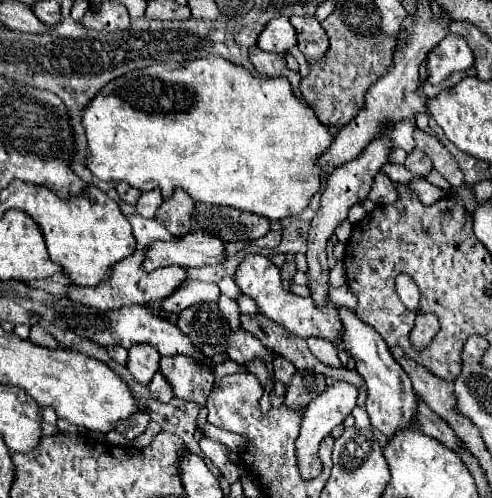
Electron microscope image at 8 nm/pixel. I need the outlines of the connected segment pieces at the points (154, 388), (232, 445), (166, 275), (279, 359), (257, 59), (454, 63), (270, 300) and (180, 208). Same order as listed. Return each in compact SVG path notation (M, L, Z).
M155 372L155 376L149 382L149 390L151 390L151 396L161 402L169 402L173 398L173 390L161 372Z
M210 423L203 425L197 424L197 428L202 431L205 436L208 436L216 441L226 445L230 451L239 452L243 450L247 444L247 440L238 434L233 434L223 430Z
M141 248L133 256L117 262L111 268L111 278L99 286L75 286L73 284L69 288L69 296L73 300L79 300L79 304L99 308L99 310L119 310L123 306L131 306L131 304L149 304L155 300L165 300L187 280L187 272L181 266L165 266L165 268L157 268L153 272L145 272L141 266L145 252L147 252L147 248Z
M275 356L273 368L275 368L275 380L281 380L281 382L285 382L285 384L289 384L291 376L293 376L295 370L297 370L297 368L293 366L293 362L287 360L287 358L283 358L283 356Z
M255 46L255 48L251 48L251 62L253 62L255 70L265 74L265 76L285 76L285 78L289 78L295 94L301 96L301 92L299 92L299 80L301 80L301 76L299 76L299 72L291 72L287 68L287 62L285 62L283 54L263 52L263 50L259 50Z
M445 36L427 56L427 82L439 84L451 72L465 72L473 66L473 52L469 44L457 36Z
M249 254L249 256L245 256L245 260L241 262L241 266L239 266L237 274L235 274L235 282L239 284L239 288L243 290L243 294L251 296L257 302L257 306L261 308L261 312L267 318L275 320L279 326L283 326L291 334L301 336L301 338L319 336L319 338L325 338L329 342L341 342L343 322L339 318L339 308L333 302L317 306L311 298L301 298L297 294L285 292L281 288L279 268L269 258L261 256L261 254Z
M175 190L173 198L165 200L155 214L155 220L165 226L173 236L185 236L191 230L191 214L195 200L185 190Z

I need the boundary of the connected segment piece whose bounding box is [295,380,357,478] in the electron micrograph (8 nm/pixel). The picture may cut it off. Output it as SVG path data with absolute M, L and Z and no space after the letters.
M335 380L333 384L329 384L315 400L311 400L305 408L303 414L303 422L301 422L301 434L295 440L295 454L297 454L297 464L299 464L299 472L303 478L315 478L321 472L321 460L319 460L319 442L331 434L331 430L339 424L343 424L343 420L351 414L351 410L355 408L355 400L357 400L357 386L343 382L343 380Z

